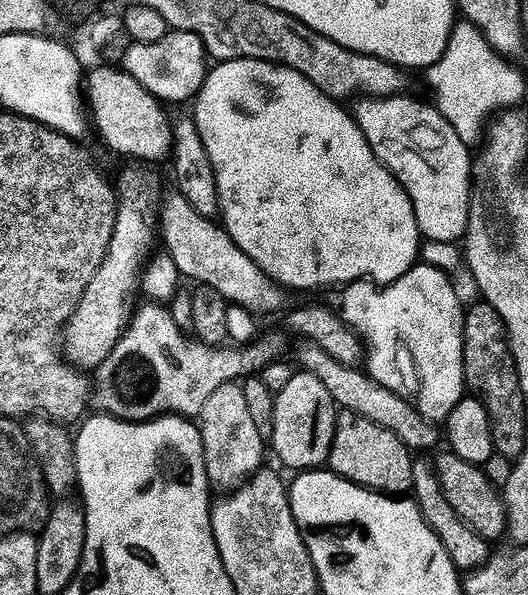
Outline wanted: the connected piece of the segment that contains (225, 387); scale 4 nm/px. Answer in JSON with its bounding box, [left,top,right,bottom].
[197,382,265,490]

